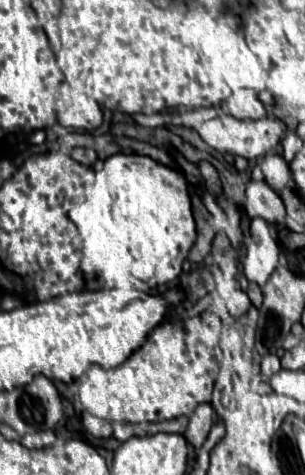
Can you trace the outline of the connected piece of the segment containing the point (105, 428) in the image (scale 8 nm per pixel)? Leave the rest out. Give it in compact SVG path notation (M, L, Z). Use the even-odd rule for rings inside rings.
M82 412L82 424L84 424L84 428L86 428L92 436L96 436L96 438L108 438L108 436L112 434L110 422L100 420L100 418L96 418L96 416L88 414L88 412Z

